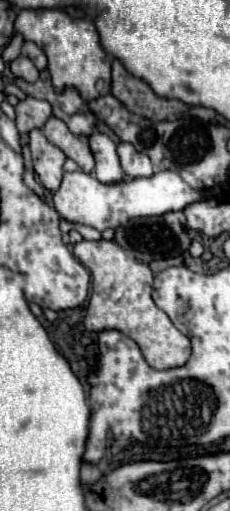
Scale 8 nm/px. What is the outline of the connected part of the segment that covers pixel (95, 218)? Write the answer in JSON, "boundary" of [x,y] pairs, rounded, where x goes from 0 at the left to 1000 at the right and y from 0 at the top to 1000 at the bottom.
{"boundary":[[[326,333],[274,341],[265,368],[230,380],[230,403],[257,415],[257,423],[291,434],[370,438],[448,454],[465,446],[509,446],[517,438],[543,438],[570,427],[700,423],[709,415],[796,411],[813,399],[865,387],[874,376],[813,368],[813,360],[796,360],[796,348],[743,333],[700,333],[639,348],[561,348],[491,360],[448,360],[404,341]]]}

